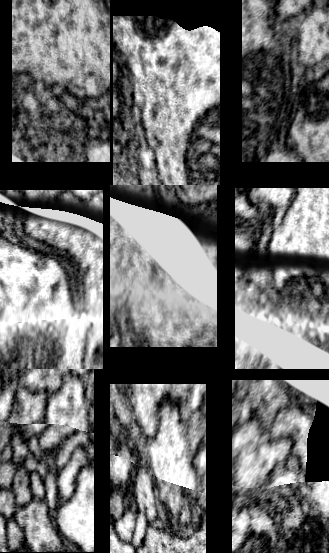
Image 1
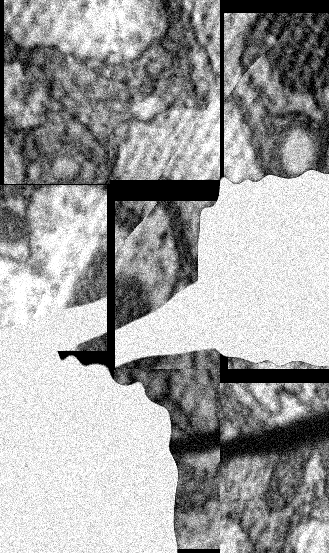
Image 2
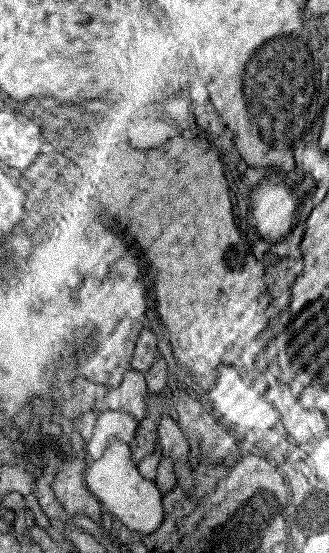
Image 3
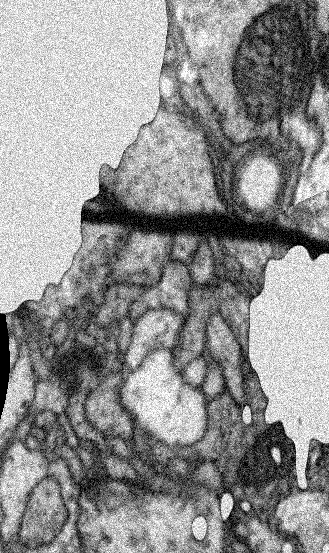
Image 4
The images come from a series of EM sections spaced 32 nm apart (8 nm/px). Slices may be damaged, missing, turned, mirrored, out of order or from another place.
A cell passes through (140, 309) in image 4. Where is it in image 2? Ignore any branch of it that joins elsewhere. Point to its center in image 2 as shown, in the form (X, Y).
(194, 389)

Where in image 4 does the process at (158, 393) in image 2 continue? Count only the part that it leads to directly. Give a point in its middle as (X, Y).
(117, 302)

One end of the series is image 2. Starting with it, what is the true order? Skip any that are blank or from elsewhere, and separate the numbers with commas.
2, 1, 3, 4

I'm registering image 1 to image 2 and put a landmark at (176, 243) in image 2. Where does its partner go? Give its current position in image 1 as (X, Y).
(70, 293)

